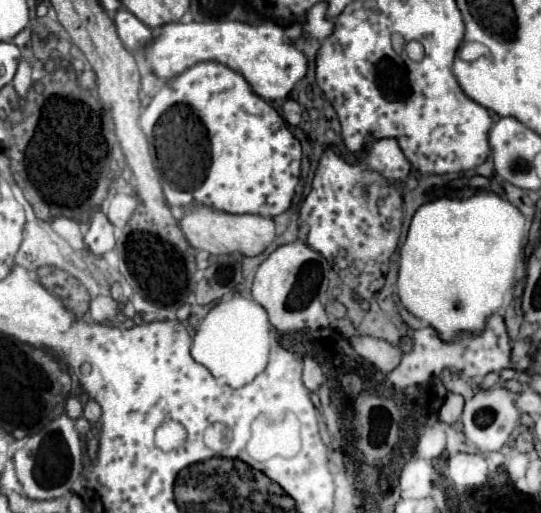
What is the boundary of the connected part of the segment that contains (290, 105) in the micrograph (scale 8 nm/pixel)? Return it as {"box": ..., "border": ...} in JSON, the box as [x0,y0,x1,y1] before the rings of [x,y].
{"box":[283,100,301,126],"border":[[[285,100],[285,104],[283,104],[283,116],[285,116],[285,120],[291,124],[291,126],[299,126],[301,124],[301,108],[299,108],[299,104],[295,102],[295,100]]]}

